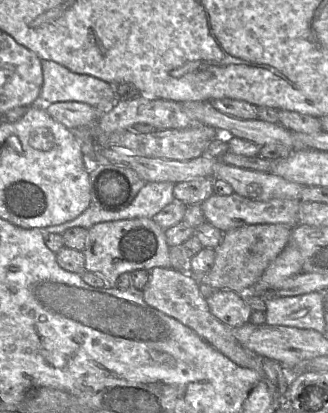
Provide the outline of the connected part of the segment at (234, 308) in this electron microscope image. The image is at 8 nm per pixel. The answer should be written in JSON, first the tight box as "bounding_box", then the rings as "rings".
{"bounding_box":[206,289,253,329],"rings":[[[215,289],[206,300],[211,313],[233,329],[250,321],[253,309],[245,301],[245,293]]]}

